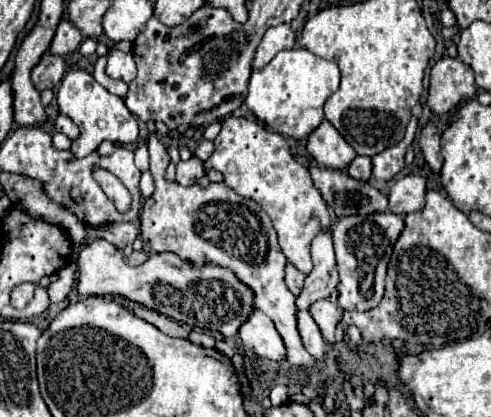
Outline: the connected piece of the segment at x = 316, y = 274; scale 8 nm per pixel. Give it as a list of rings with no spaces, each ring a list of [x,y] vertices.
[[[326,227],[312,239],[312,263],[314,263],[314,269],[306,277],[304,289],[296,299],[298,309],[308,309],[316,299],[328,297],[338,285],[338,271],[336,271],[336,257],[334,257],[330,227]]]

